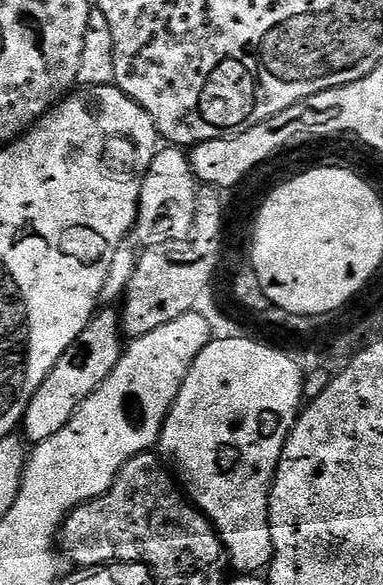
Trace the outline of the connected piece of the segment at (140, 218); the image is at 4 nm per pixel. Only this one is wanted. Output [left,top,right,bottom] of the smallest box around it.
[135,146,199,247]

